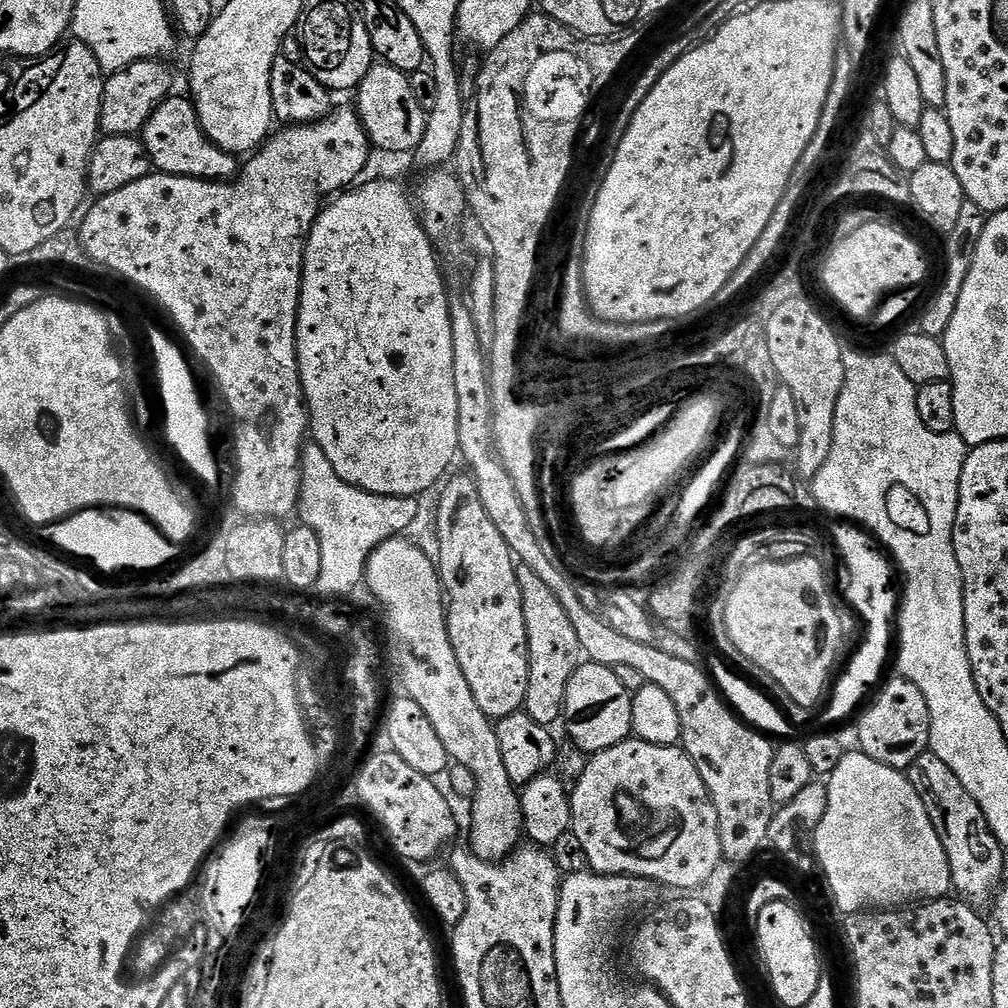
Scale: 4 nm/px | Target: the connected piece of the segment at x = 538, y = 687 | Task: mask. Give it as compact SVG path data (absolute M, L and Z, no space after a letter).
M517 563L516 573L518 590L522 590L522 618L526 618L528 635L528 681L522 711L542 727L551 729L552 724L561 723L566 686L570 686L570 678L582 663L578 634L563 609L562 602L554 598L554 590L550 590L550 586L546 586L546 582L542 582L542 578L538 578L534 570L530 570L530 566Z

